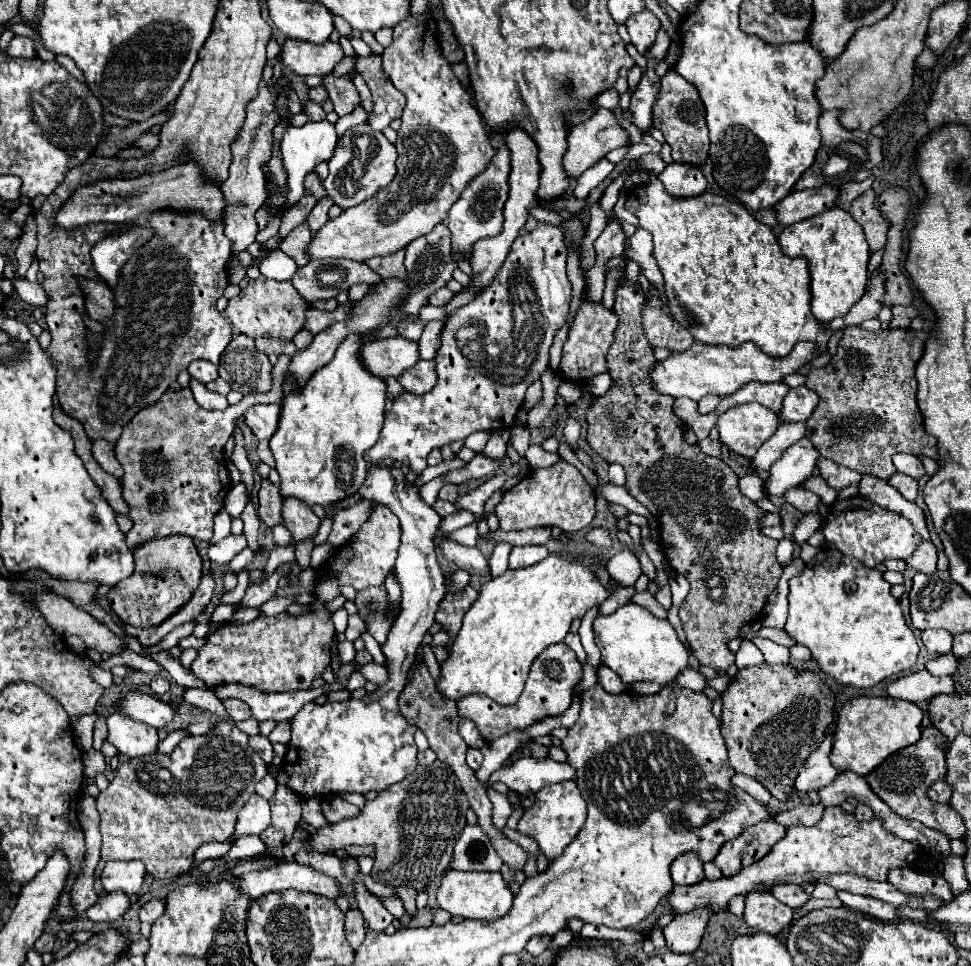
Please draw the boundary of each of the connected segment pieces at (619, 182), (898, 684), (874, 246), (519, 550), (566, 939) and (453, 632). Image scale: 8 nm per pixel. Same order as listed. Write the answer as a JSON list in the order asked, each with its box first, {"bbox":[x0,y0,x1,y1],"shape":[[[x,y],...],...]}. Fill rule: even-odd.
[{"bbox":[601,174,627,216],"shape":[[[625,174],[625,176],[621,176],[621,178],[617,178],[617,180],[613,180],[613,182],[607,186],[605,194],[603,194],[601,206],[603,206],[603,210],[605,210],[609,216],[613,216],[613,206],[615,206],[617,198],[619,198],[619,188],[623,186],[625,178],[627,178],[627,174]]]},{"bbox":[889,670,955,702],"shape":[[[927,670],[917,674],[899,678],[889,684],[889,696],[909,700],[909,702],[925,702],[937,694],[955,694],[955,682],[951,676],[933,676]]]},{"bbox":[847,190,889,252],"shape":[[[867,190],[861,196],[857,196],[849,206],[847,206],[849,214],[855,218],[855,222],[861,224],[863,232],[865,232],[865,240],[871,248],[871,252],[879,250],[885,246],[887,242],[887,230],[889,224],[883,218],[883,214],[879,212],[877,204],[875,204],[875,192]]]},{"bbox":[509,546,549,568],"shape":[[[515,546],[509,554],[509,568],[525,568],[541,562],[549,550],[545,546]]]},{"bbox":[548,930,573,949],"shape":[[[562,930],[555,934],[553,942],[548,949],[565,947],[573,941],[573,934],[569,930]]]},{"bbox":[435,574,479,650],"shape":[[[447,574],[447,576],[445,576],[447,594],[445,594],[445,598],[441,600],[439,610],[437,610],[437,614],[435,614],[435,620],[441,624],[441,630],[445,630],[445,632],[449,634],[449,642],[447,642],[447,646],[445,646],[447,650],[451,650],[451,646],[453,646],[453,640],[455,640],[459,628],[461,628],[461,620],[463,620],[465,612],[473,606],[473,602],[475,602],[477,596],[479,596],[479,592],[477,592],[471,584],[467,584],[461,592],[451,592],[451,590],[449,590],[451,584],[453,584],[453,578],[451,578],[451,574]]]}]

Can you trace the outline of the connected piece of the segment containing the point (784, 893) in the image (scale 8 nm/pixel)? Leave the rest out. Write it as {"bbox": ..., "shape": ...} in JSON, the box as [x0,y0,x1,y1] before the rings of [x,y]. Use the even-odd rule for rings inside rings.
{"bbox":[771,884,809,910],"shape":[[[795,884],[773,886],[773,888],[771,888],[771,894],[773,894],[779,902],[791,906],[793,910],[799,908],[799,906],[803,906],[803,904],[809,900],[809,894],[803,890],[803,886],[795,886]]]}

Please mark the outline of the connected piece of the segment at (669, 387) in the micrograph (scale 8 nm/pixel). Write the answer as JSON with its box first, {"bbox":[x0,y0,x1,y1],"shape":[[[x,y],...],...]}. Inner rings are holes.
{"bbox":[653,342,817,402],"shape":[[[695,342],[689,350],[681,354],[673,354],[663,362],[657,362],[653,368],[653,384],[655,390],[673,398],[691,398],[699,402],[707,394],[733,394],[741,386],[749,382],[779,382],[785,376],[801,370],[805,364],[809,364],[817,356],[817,348],[813,342],[799,342],[793,352],[785,358],[771,358],[763,354],[753,342],[747,342],[739,348],[727,348],[727,346],[705,346],[701,342]]]}

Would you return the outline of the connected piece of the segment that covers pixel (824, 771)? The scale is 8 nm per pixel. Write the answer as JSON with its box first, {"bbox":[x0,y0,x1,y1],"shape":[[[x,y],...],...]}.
{"bbox":[795,728,839,792],"shape":[[[829,728],[825,732],[823,742],[819,744],[819,748],[805,760],[805,764],[799,770],[799,776],[795,780],[795,788],[799,792],[809,792],[809,790],[819,790],[823,786],[827,786],[839,772],[837,768],[831,764],[829,754],[831,754],[831,746],[833,746],[833,728]]]}

